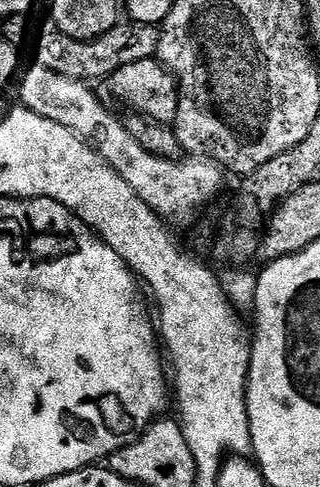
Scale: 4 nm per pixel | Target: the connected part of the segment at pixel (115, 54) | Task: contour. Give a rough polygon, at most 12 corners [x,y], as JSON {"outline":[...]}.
{"outline":[[121,22],[98,40],[53,34],[35,60],[55,74],[104,81],[154,59],[160,31]]}

